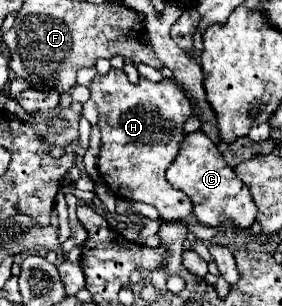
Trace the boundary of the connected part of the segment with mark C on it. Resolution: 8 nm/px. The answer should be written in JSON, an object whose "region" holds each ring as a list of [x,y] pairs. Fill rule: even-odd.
{"region":[[[202,130],[184,136],[176,160],[166,170],[166,178],[174,188],[180,188],[192,198],[194,216],[204,226],[216,228],[224,220],[232,220],[238,228],[248,228],[256,222],[258,210],[252,200],[252,194],[248,192],[248,186],[236,176],[234,168],[228,166],[222,152],[208,136],[204,136]]]}

